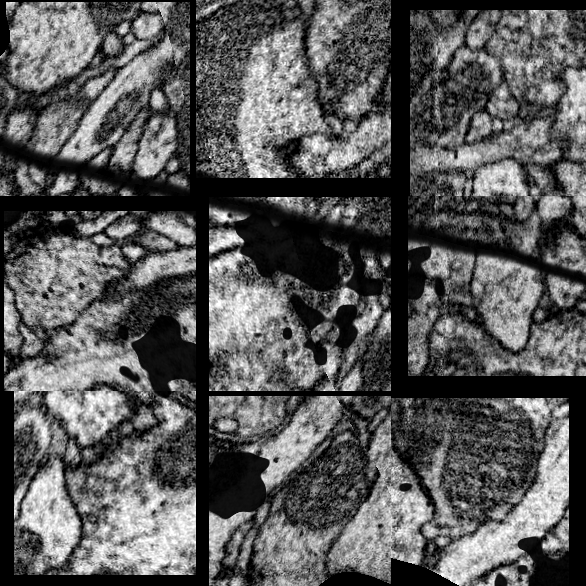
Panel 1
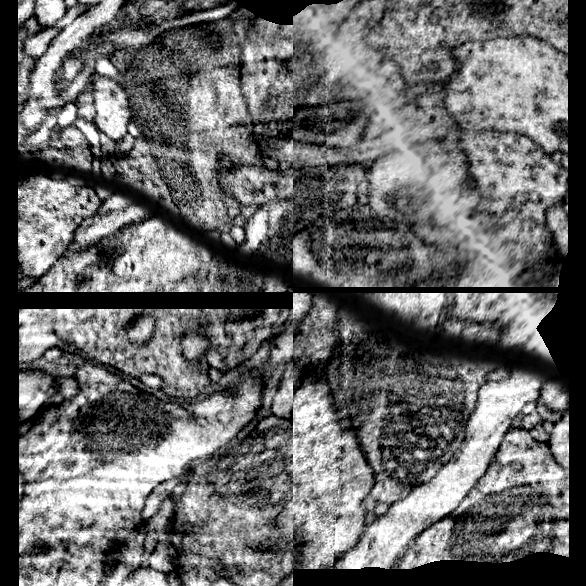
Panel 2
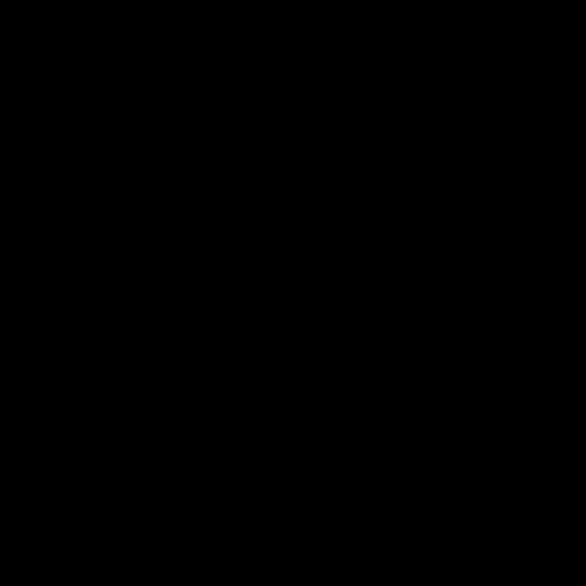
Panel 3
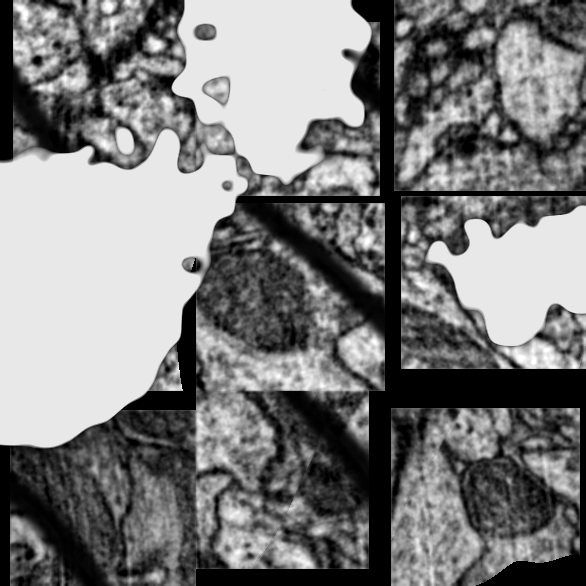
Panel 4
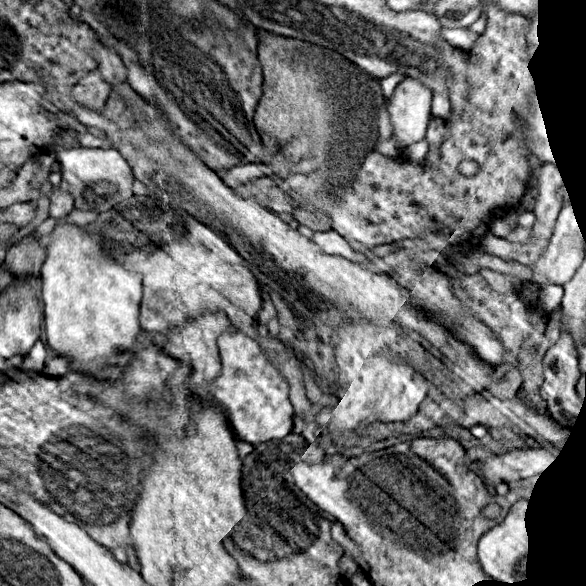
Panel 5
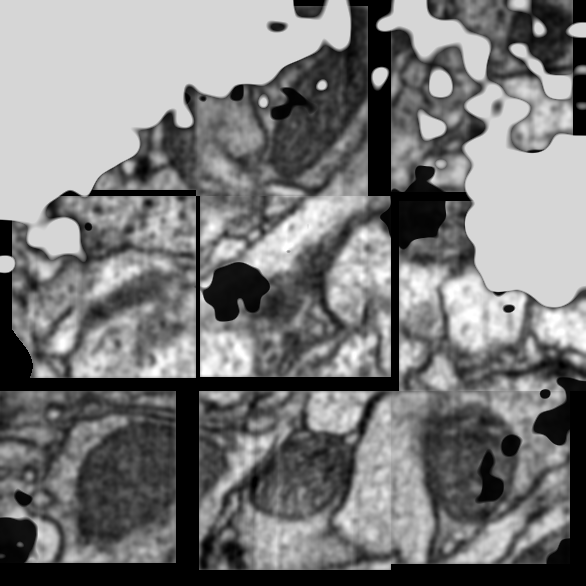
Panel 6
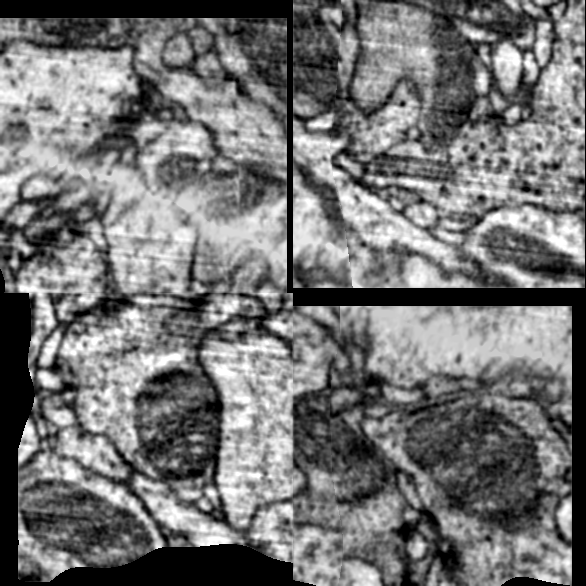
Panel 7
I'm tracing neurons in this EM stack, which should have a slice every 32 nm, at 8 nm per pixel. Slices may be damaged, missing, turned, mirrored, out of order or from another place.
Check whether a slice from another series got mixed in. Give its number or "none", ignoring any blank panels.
none

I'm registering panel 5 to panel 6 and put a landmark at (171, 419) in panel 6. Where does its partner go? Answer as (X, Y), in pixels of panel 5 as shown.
(372, 450)

